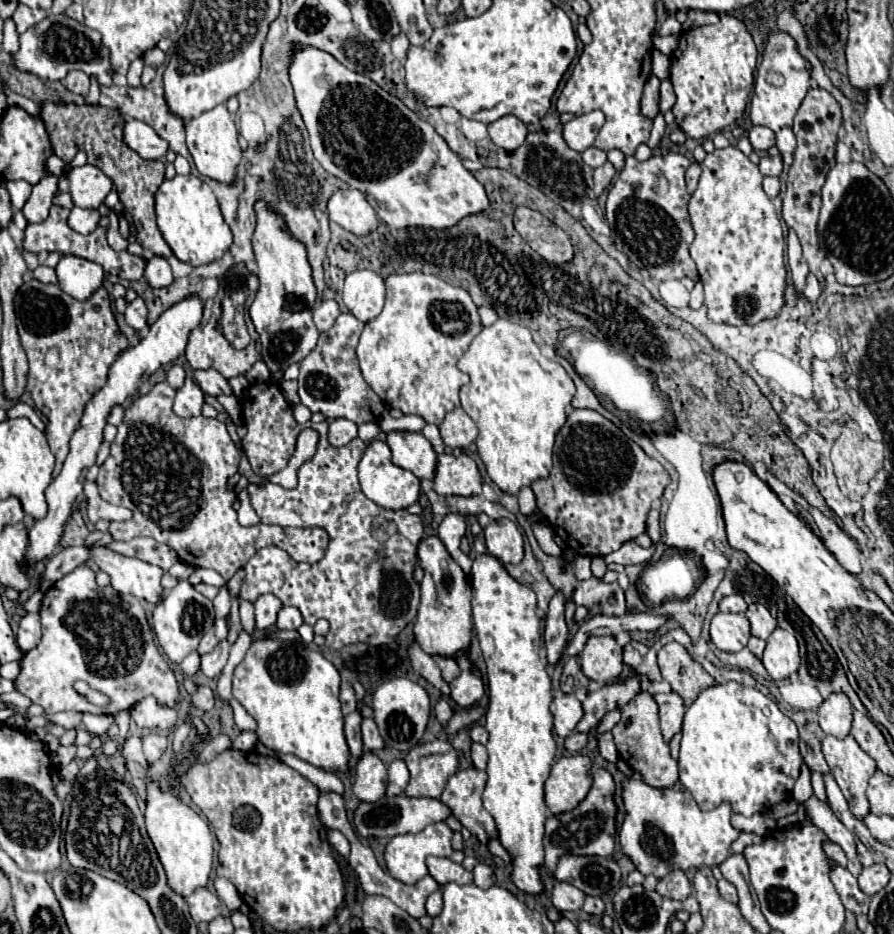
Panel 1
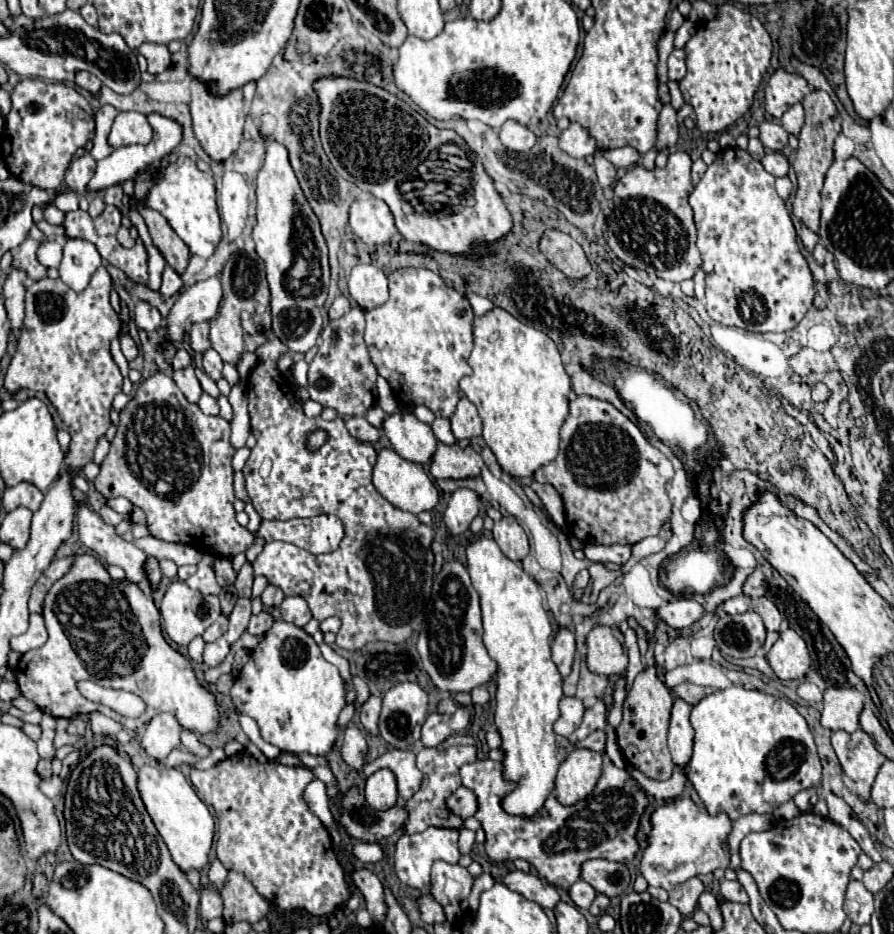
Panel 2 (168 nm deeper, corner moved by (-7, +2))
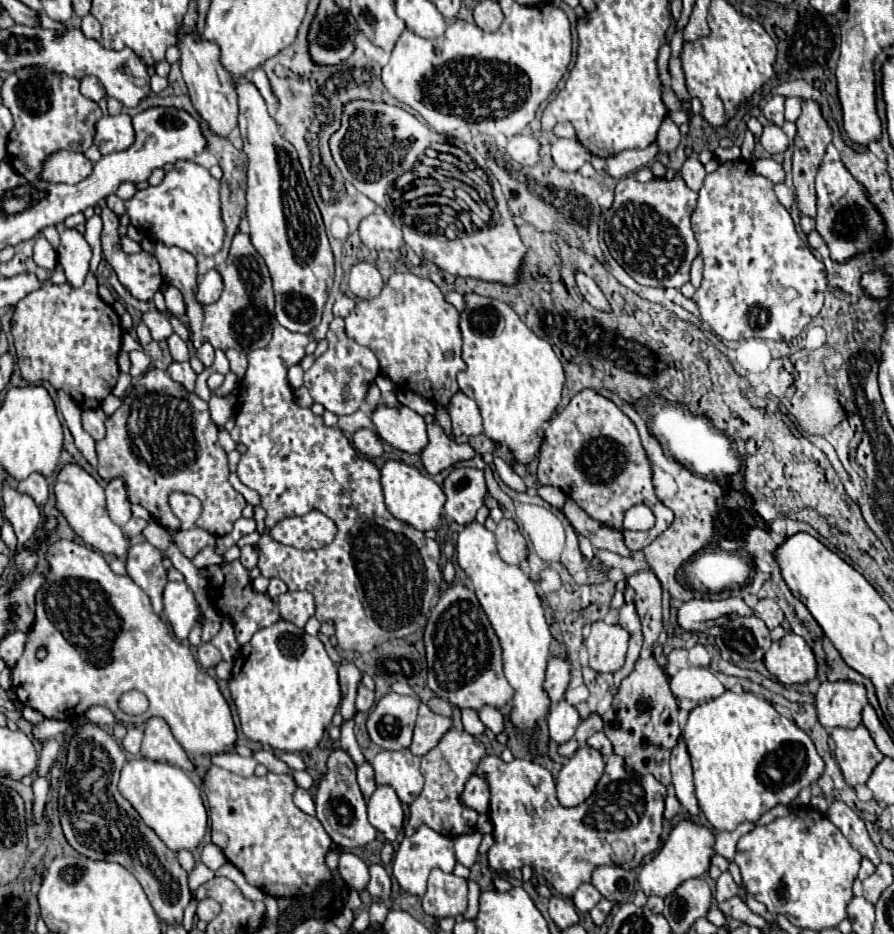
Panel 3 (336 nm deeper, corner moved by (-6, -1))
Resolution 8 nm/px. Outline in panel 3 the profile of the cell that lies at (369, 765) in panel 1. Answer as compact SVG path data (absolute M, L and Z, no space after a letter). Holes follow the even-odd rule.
M377 786L367 802L369 822L387 838L395 840L403 826L403 808L391 786Z

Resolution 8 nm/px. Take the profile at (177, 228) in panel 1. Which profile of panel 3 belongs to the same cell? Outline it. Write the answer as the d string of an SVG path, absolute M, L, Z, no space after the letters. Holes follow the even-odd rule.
M191 160L175 162L173 170L165 174L159 186L135 192L135 196L125 202L125 208L135 228L167 246L179 246L193 256L213 256L223 246L225 226L219 210L219 180L215 180L207 168Z

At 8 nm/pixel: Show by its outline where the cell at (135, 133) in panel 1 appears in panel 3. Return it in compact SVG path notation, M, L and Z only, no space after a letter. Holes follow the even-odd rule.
M117 114L117 116L103 116L97 124L95 134L95 146L101 154L111 154L119 150L127 150L135 142L135 130L131 126L129 114Z

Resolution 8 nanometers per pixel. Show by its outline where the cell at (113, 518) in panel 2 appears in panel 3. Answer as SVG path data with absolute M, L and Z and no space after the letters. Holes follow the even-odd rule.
M111 480L109 484L105 484L105 496L107 496L107 512L111 516L111 520L117 526L123 526L129 518L131 518L131 504L127 498L127 492L123 488L123 482Z

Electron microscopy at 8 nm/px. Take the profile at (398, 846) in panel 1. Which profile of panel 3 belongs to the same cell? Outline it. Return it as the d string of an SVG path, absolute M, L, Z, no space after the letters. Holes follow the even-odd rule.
M421 826L411 838L403 838L395 852L393 860L393 876L399 882L399 886L415 896L423 896L427 888L427 876L433 868L441 868L443 872L453 872L455 868L455 852L453 852L453 840L447 836L437 834L435 830Z

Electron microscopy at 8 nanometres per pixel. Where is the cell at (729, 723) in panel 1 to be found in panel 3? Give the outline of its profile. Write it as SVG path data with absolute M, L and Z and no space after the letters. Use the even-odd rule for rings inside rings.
M725 690L719 698L707 700L693 708L687 726L683 728L683 738L693 764L699 808L717 832L735 830L741 822L757 822L777 804L791 804L799 790L815 784L825 770L825 764L817 754L809 734L793 720L781 716L767 700L757 698L751 692L735 694Z

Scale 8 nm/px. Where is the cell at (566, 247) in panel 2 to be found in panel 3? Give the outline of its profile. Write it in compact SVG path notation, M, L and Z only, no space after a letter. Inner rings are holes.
M579 270L579 272L575 272L575 282L577 282L579 292L583 294L583 298L585 298L591 306L595 306L597 310L609 310L609 304L607 304L603 292L599 290L599 286L595 284L593 278L589 278L587 274L583 274L583 272Z

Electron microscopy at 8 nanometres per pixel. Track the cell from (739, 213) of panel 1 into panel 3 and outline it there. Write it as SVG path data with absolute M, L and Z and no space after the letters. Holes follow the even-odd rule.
M739 158L721 162L715 172L705 176L697 206L691 214L691 226L699 242L699 254L705 262L703 282L693 300L699 306L701 320L717 336L725 340L771 338L789 342L819 314L827 288L825 266L795 232L789 212L779 206L779 200L775 198L773 182L755 174L749 160Z

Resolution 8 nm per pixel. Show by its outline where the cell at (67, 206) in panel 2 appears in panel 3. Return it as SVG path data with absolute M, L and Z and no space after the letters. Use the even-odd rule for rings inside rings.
M101 216L85 220L85 240L93 248L91 270L81 288L45 282L39 290L17 302L13 314L13 340L17 366L25 382L49 382L55 392L67 392L83 410L97 410L119 378L117 354L121 350L121 320L97 294L97 266L101 262Z

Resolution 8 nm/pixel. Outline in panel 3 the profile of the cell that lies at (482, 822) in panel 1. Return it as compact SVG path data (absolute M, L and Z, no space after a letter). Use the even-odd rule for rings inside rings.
M491 754L491 756L485 756L485 758L481 760L481 764L477 766L475 774L481 776L481 778L485 778L487 784L489 784L489 790L491 790L489 818L491 818L491 822L493 822L493 840L495 840L495 844L489 848L487 856L489 856L489 866L491 866L493 870L497 870L497 872L509 872L509 870L515 870L515 868L521 868L521 866L531 866L531 868L535 870L535 874L543 876L543 878L547 880L547 884L555 888L555 892L557 892L559 896L571 898L571 896L575 894L575 890L579 888L579 884L591 880L591 872L593 872L595 866L609 864L609 866L621 866L621 868L625 868L625 870L633 870L635 866L639 866L639 864L643 862L643 858L645 858L647 854L651 854L651 852L655 852L655 850L659 848L659 836L661 836L661 830L663 830L661 826L663 826L663 808L665 808L665 786L663 786L661 782L657 782L651 774L639 776L639 774L631 772L631 770L623 764L623 758L619 758L619 756L615 756L615 754L611 754L611 756L607 758L605 774L603 774L603 778L599 780L599 792L593 792L591 798L587 798L587 802L583 802L583 804L579 804L579 806L575 806L575 808L565 808L565 806L559 804L559 800L557 800L557 796L555 796L555 780L553 780L551 772L549 772L547 768L543 768L541 764L537 764L537 762L515 758L513 762L507 764L507 762L503 762L499 756Z

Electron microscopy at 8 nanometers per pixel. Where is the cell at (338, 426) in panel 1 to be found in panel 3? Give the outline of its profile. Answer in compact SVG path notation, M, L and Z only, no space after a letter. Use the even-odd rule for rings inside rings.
M361 428L353 434L353 444L355 448L365 454L367 458L377 458L383 454L383 444L379 440L379 436L373 432L373 430L367 430L367 428Z

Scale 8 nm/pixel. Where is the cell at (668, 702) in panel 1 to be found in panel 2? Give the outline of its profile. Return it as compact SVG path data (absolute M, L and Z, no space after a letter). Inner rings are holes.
M676 699L672 707L672 719L670 719L670 733L668 733L668 749L672 753L672 763L676 767L686 769L692 757L692 739L694 731L688 721L690 705Z

